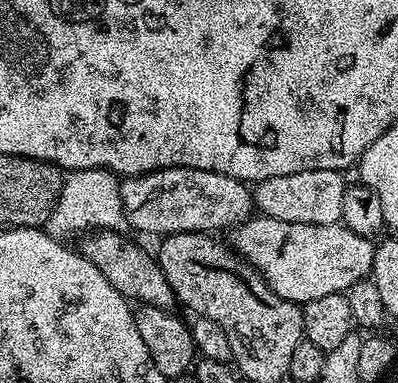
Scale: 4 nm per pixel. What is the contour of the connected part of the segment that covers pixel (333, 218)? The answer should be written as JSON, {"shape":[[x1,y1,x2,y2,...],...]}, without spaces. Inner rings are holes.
{"shape":[[311,169,303,173,291,173,283,177,264,179,255,187,255,207,260,214,275,217,279,221,306,223,307,225,331,225,341,223,343,193,346,176,331,169]]}

